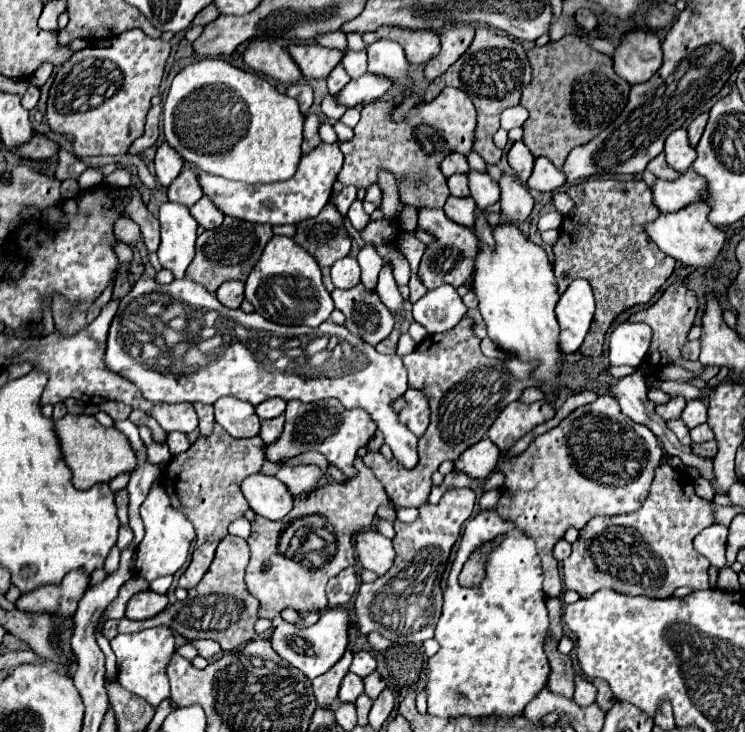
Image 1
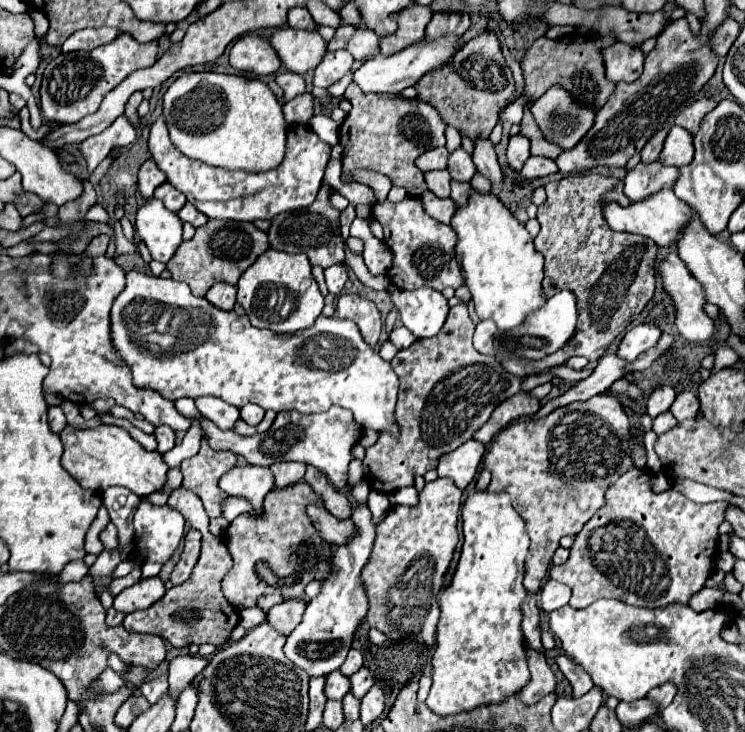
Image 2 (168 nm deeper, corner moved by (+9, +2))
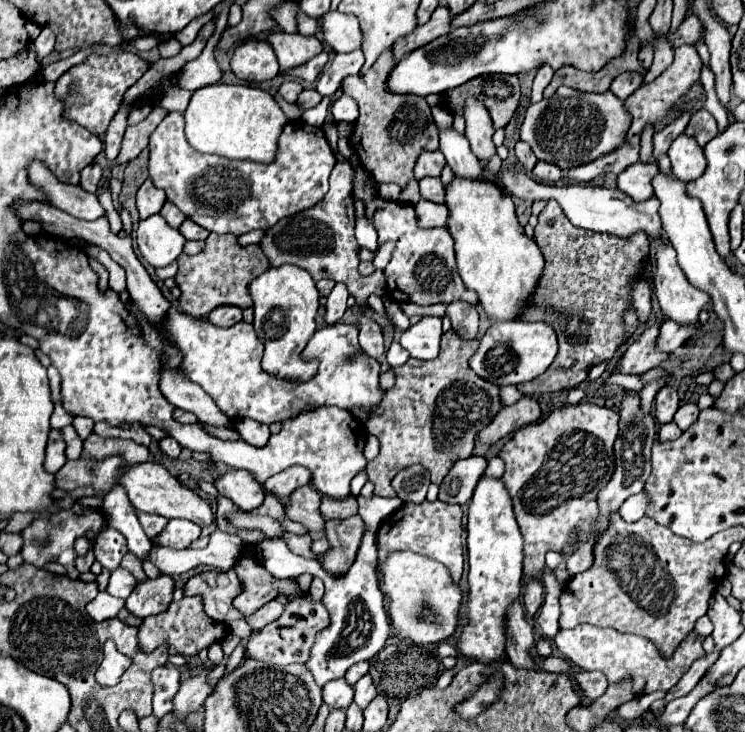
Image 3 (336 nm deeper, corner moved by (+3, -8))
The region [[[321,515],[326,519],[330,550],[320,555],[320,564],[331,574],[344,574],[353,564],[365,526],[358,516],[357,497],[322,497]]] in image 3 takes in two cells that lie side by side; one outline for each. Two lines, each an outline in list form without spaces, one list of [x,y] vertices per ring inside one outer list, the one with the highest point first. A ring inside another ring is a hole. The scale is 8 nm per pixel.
[[[350,495],[342,499],[322,497],[321,515],[324,519],[349,519],[350,516],[358,514],[357,497]]]
[[[355,514],[349,519],[328,519],[326,539],[330,550],[320,555],[320,564],[331,574],[344,574],[353,564],[365,526],[363,519]]]

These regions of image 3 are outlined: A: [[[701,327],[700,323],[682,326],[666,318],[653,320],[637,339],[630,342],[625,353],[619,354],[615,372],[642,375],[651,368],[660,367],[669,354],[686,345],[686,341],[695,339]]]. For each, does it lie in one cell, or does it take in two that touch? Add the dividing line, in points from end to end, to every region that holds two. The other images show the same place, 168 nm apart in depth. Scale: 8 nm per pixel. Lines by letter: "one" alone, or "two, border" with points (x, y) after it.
A: two, border (662, 320), (654, 346), (668, 354)

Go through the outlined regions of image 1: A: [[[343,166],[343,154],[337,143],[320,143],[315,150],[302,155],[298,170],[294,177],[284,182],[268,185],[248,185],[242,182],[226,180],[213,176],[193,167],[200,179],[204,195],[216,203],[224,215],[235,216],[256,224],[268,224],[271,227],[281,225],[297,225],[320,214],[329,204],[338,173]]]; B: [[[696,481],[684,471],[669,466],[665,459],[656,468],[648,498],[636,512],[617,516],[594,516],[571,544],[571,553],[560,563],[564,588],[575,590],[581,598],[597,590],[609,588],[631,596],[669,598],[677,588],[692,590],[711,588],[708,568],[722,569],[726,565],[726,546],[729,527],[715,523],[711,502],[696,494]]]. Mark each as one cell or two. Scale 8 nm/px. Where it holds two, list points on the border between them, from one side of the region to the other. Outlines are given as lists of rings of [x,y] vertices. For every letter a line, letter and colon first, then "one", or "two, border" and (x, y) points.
A: one
B: two, border (714, 523), (705, 527), (692, 540), (693, 547), (711, 563)

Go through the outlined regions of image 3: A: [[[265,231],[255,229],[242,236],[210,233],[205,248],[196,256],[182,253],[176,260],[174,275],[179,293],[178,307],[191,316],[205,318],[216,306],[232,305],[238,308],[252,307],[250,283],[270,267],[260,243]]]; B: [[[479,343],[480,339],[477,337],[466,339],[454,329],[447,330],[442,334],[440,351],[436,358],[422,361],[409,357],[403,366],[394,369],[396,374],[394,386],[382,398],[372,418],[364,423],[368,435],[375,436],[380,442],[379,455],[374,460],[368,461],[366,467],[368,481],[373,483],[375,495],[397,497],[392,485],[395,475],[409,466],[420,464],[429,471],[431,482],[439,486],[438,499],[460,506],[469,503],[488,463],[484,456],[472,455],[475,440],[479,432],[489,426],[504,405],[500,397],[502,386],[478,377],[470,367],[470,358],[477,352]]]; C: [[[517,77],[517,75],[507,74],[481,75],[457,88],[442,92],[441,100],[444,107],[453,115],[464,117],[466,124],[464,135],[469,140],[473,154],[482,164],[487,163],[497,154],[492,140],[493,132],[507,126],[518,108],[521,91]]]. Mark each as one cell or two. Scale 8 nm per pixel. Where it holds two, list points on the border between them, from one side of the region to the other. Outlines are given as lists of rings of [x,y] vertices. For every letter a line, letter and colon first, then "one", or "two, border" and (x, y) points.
A: two, border (238, 237), (237, 240), (243, 245), (249, 243), (259, 244)
B: two, border (471, 455), (459, 459), (437, 484)
C: two, border (464, 116), (464, 104), (472, 96), (488, 111), (494, 130)

